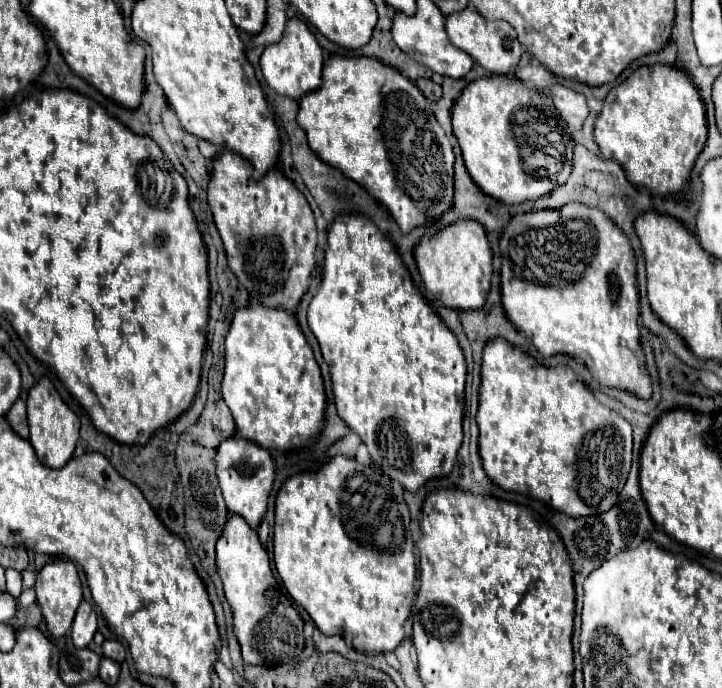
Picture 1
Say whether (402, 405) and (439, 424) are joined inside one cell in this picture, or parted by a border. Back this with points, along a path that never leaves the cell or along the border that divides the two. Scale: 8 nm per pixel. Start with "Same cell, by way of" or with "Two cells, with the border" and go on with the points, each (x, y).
Same cell, by way of (418, 416)

